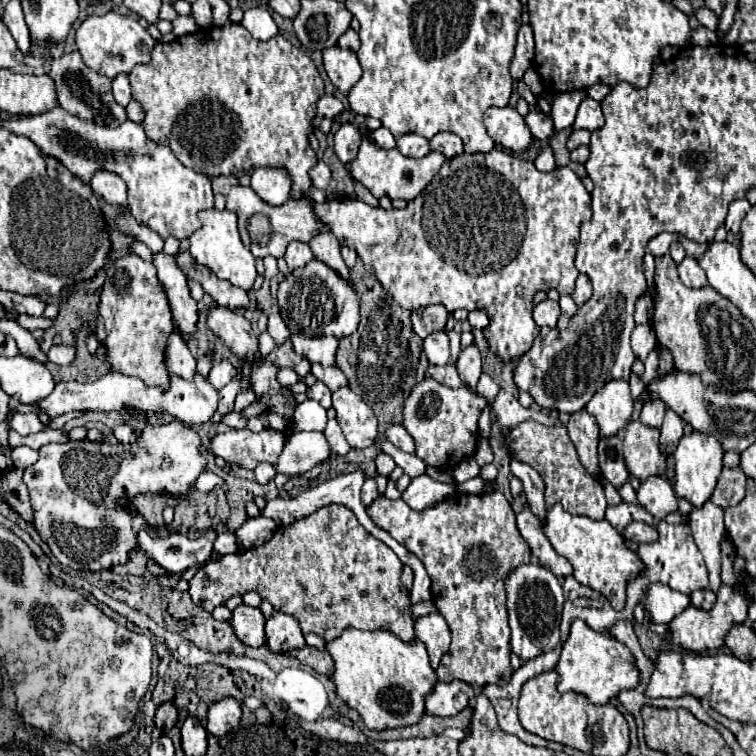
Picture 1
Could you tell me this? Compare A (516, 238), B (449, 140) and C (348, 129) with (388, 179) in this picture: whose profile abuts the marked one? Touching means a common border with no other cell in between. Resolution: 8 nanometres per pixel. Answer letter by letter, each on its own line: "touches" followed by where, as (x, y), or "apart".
A: touches (429, 181)
B: touches (441, 152)
C: touches (357, 153)

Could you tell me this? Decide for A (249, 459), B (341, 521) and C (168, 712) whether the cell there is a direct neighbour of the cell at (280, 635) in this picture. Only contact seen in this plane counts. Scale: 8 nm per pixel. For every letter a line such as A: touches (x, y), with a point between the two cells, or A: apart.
A: apart
B: touches (292, 617)
C: apart

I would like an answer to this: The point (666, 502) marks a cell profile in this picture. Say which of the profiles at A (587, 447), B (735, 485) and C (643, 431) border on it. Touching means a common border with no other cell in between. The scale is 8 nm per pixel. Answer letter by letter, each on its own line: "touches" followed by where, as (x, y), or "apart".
A: apart
B: apart
C: touches (650, 476)

